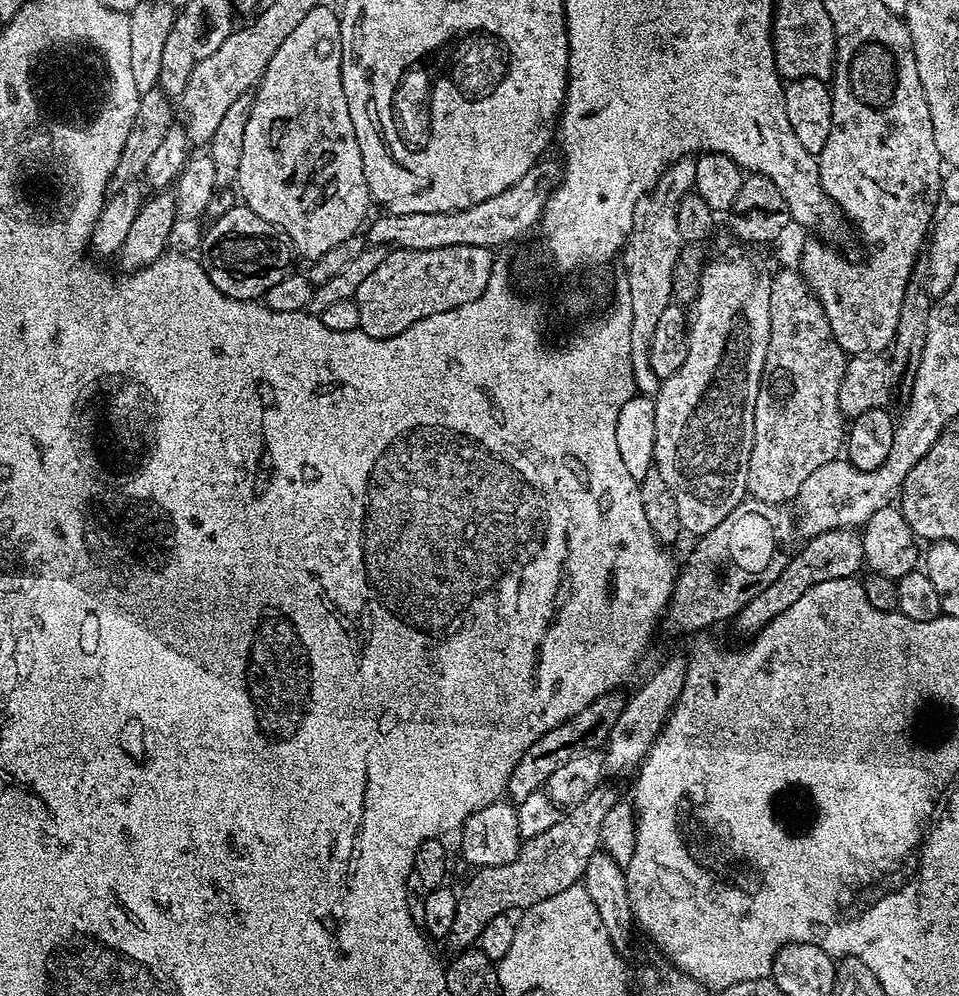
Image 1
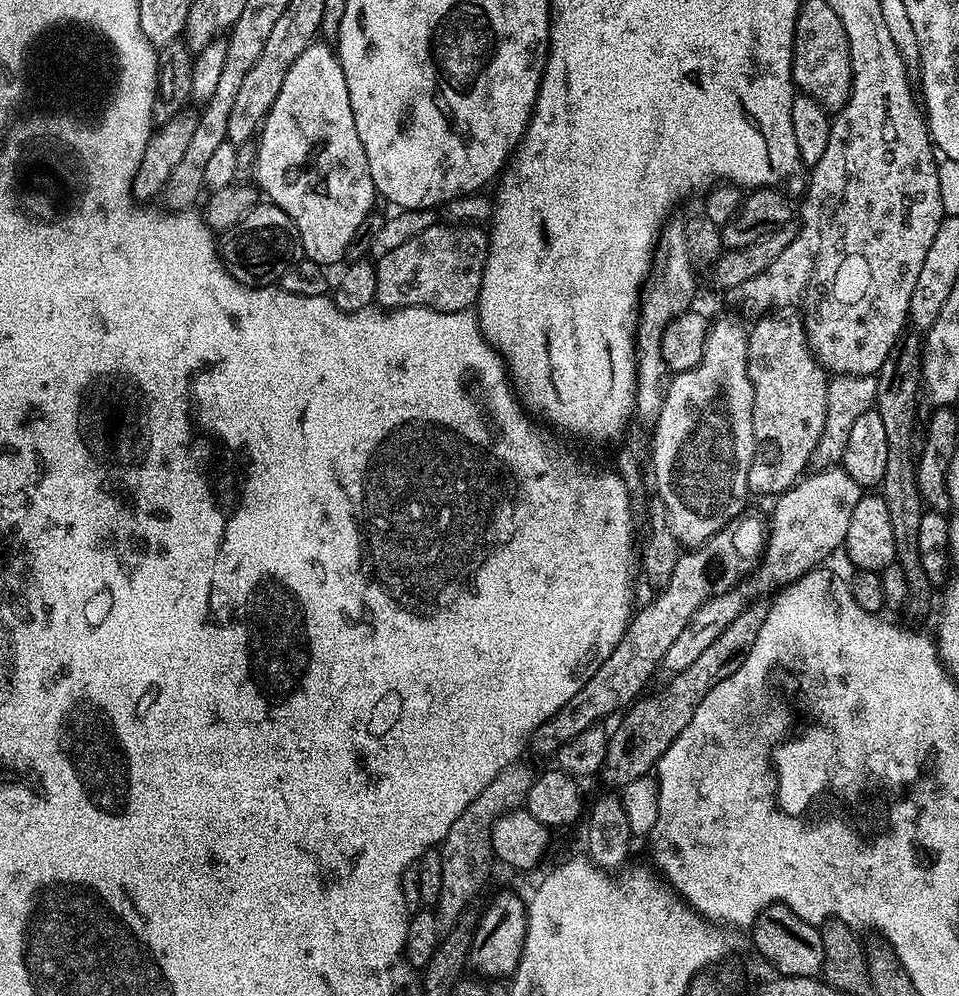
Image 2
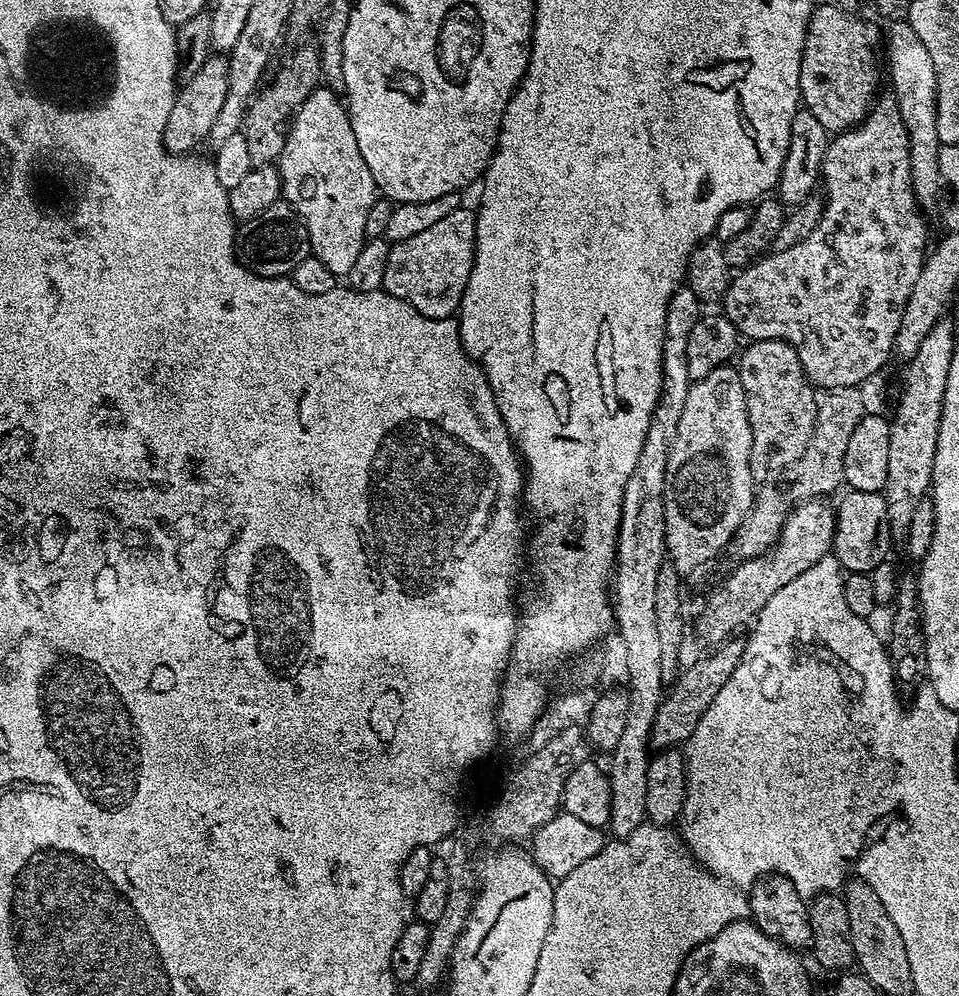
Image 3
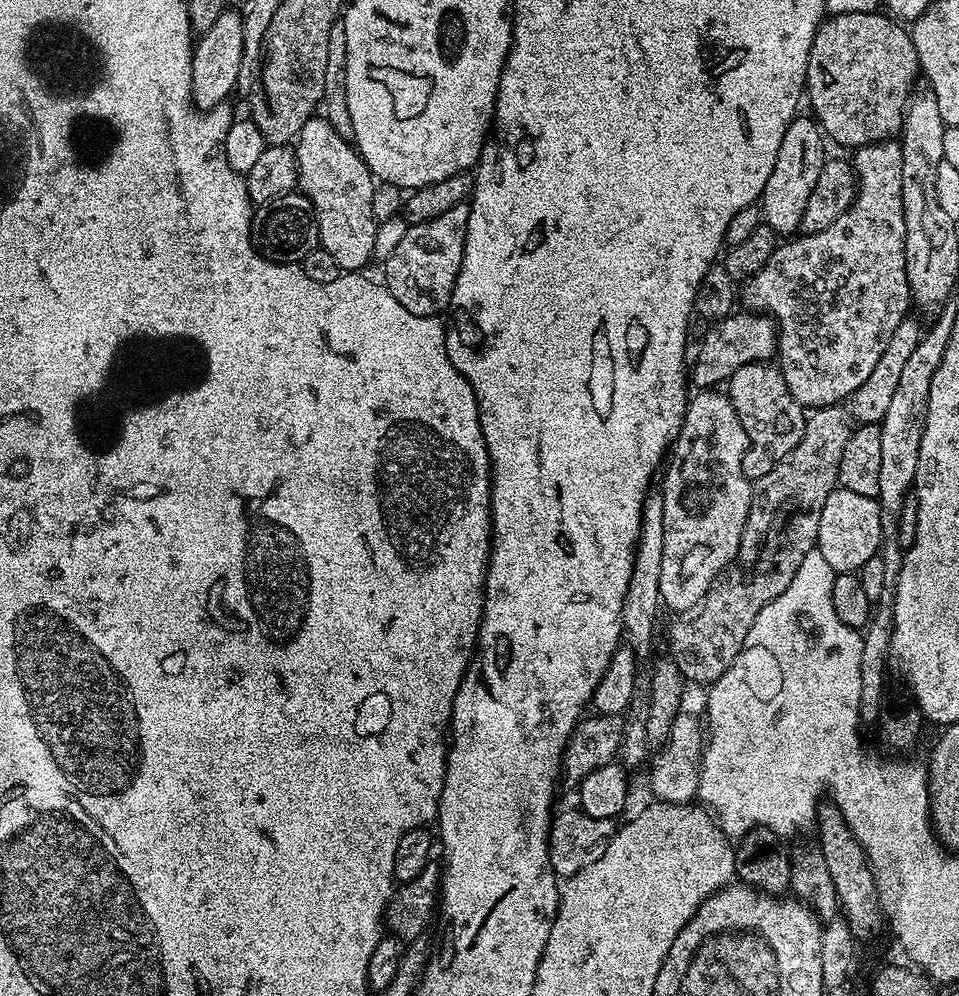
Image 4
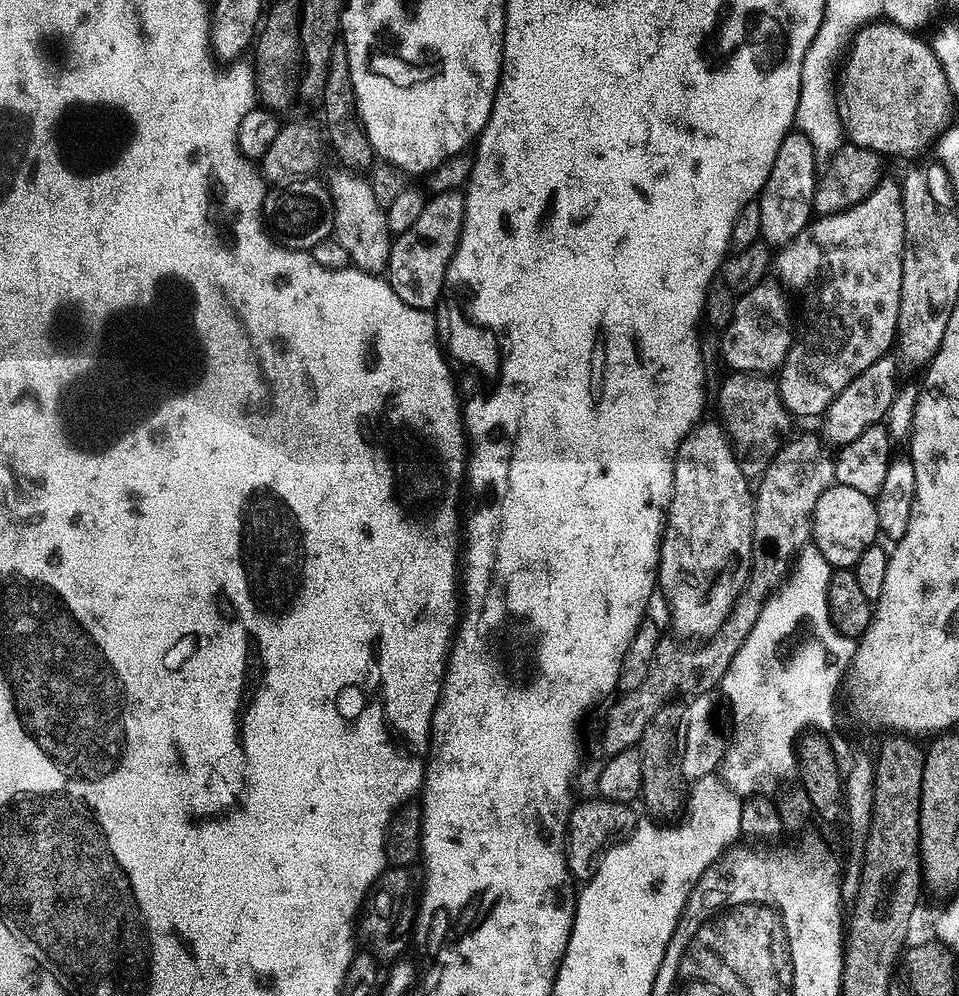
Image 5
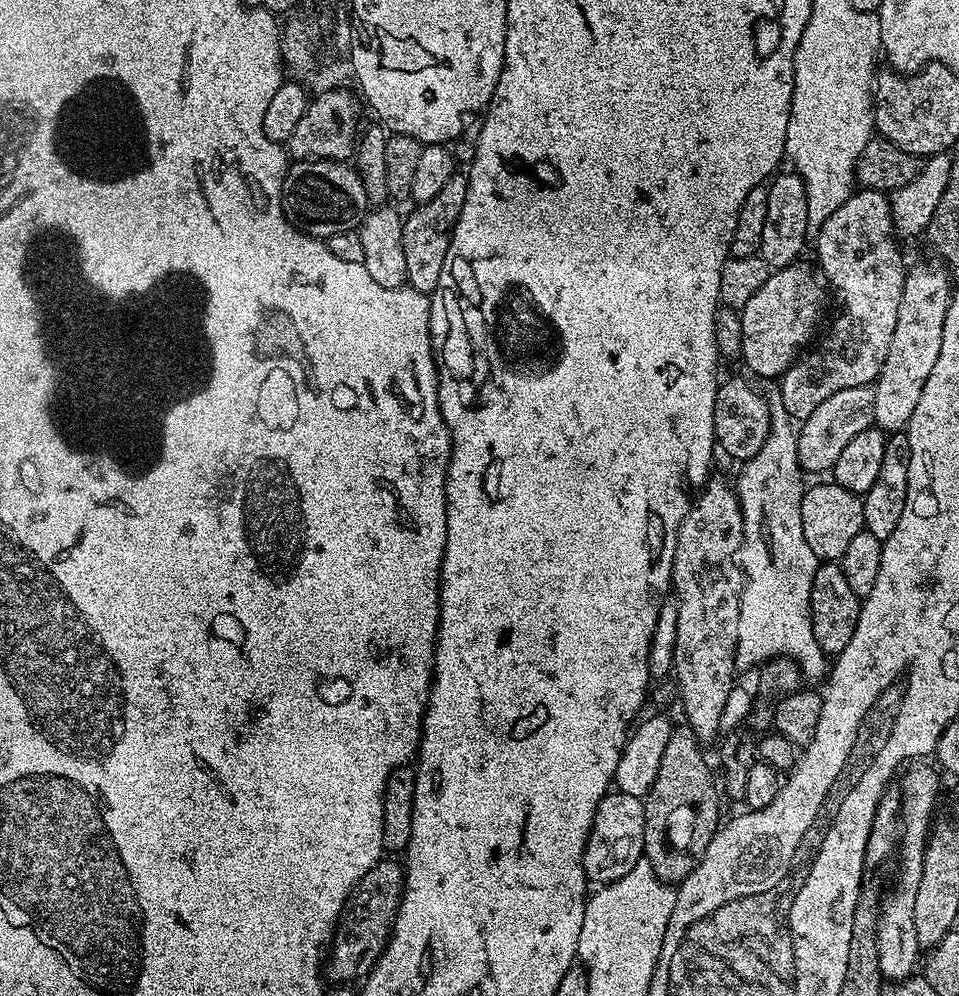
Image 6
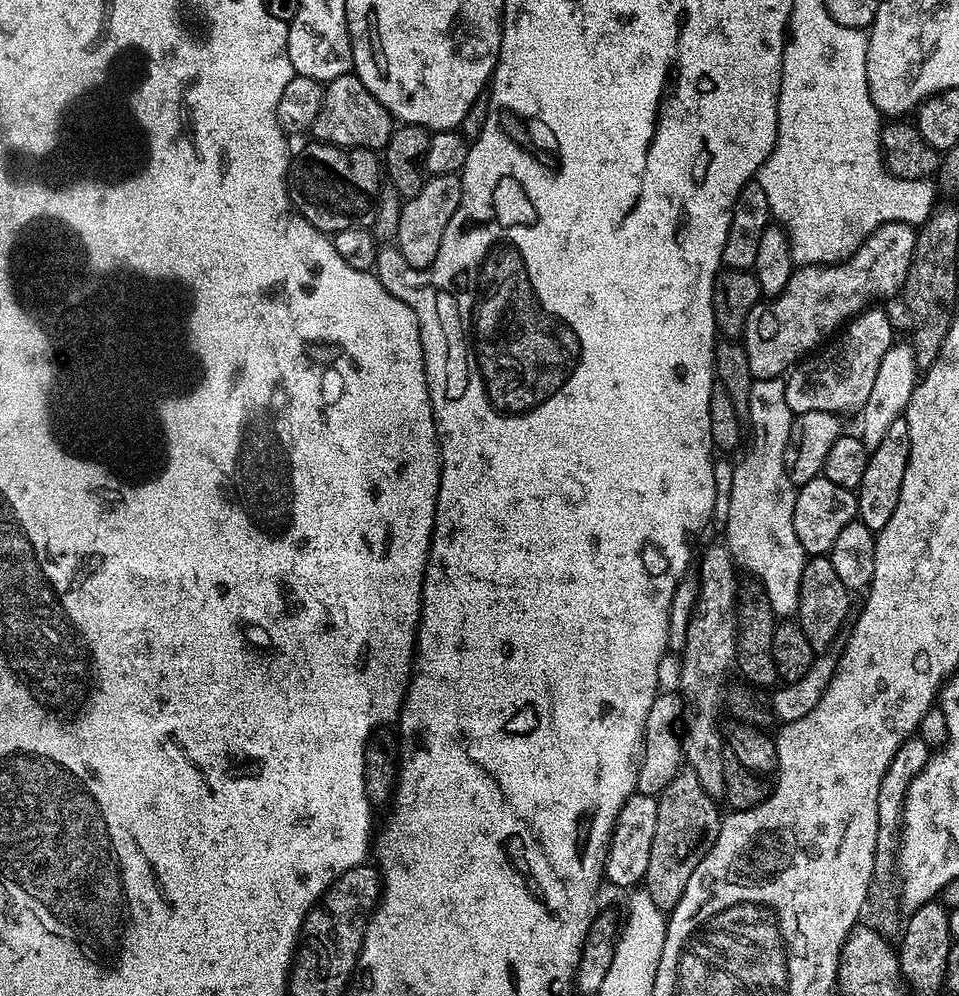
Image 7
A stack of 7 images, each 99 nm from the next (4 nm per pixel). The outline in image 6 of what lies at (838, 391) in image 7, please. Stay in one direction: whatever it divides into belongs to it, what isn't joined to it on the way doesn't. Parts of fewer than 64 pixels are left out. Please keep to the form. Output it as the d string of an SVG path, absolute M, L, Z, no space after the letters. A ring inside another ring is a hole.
M870 188L853 191L852 197L842 202L842 206L838 206L838 210L834 210L834 214L830 214L830 218L819 225L817 232L820 233L816 236L815 263L823 279L831 287L833 284L840 295L840 317L833 322L832 329L829 330L828 337L821 342L820 348L813 347L807 354L801 355L796 363L779 377L782 406L786 406L786 414L790 414L796 422L802 422L810 414L814 414L816 407L821 402L826 402L830 394L838 394L838 390L847 388L862 388L876 380L886 359L890 338L893 337L906 273L904 260L900 257L900 248L896 245L898 233L892 222L892 201L883 192Z

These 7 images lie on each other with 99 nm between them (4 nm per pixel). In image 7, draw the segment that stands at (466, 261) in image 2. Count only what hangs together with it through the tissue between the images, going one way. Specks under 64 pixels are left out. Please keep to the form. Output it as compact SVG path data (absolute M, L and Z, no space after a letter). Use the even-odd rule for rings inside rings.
M457 174L428 176L418 194L407 197L400 205L398 230L394 237L395 247L400 249L402 258L415 268L429 268L438 258L438 246L442 246L442 234L450 226L450 218L454 218L454 210L458 210L462 198L462 186Z

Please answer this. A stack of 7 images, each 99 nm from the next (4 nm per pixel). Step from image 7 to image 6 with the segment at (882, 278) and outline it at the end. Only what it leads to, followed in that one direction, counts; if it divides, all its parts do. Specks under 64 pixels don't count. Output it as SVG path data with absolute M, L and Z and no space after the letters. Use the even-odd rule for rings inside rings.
M797 262L775 269L756 291L754 298L750 298L750 302L746 302L746 306L739 309L742 324L740 355L742 363L753 372L753 377L783 376L796 363L802 350L809 347L808 339L815 334L816 327L824 316L825 281L811 263L804 263Z

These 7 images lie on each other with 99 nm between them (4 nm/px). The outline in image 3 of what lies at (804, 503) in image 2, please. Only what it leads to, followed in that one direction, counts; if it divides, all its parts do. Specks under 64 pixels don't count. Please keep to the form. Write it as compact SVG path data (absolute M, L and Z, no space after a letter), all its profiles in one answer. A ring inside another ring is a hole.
M817 498L808 500L788 513L780 536L771 548L763 555L756 554L745 564L740 564L724 580L724 585L709 598L696 620L696 632L705 640L708 646L719 646L733 635L735 628L743 626L747 620L752 620L770 601L780 595L786 582L794 582L798 574L810 570L814 562L818 562L832 552L832 539L836 529L836 514L833 505Z

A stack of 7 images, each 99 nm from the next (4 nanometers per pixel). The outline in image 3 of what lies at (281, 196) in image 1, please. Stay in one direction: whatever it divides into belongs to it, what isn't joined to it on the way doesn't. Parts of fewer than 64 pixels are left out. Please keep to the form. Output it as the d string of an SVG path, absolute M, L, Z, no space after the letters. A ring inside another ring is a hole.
M317 86L302 102L287 125L285 146L278 159L278 171L283 199L300 215L308 231L308 246L311 255L326 262L326 268L337 278L347 277L350 266L354 266L365 242L366 214L378 199L378 189L370 174L370 166L358 150L358 138L354 138L354 126L348 116L345 101L327 86Z

